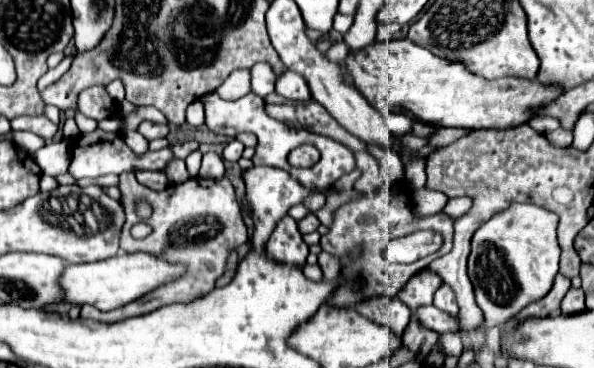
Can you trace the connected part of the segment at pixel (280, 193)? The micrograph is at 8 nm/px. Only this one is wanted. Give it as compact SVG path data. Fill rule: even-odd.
M250 167L242 171L242 181L246 185L246 197L252 203L252 219L254 219L254 235L252 235L252 247L266 245L272 229L276 223L288 213L292 205L302 203L310 193L318 193L316 189L306 189L300 183L294 183L294 179L280 169L274 167Z

